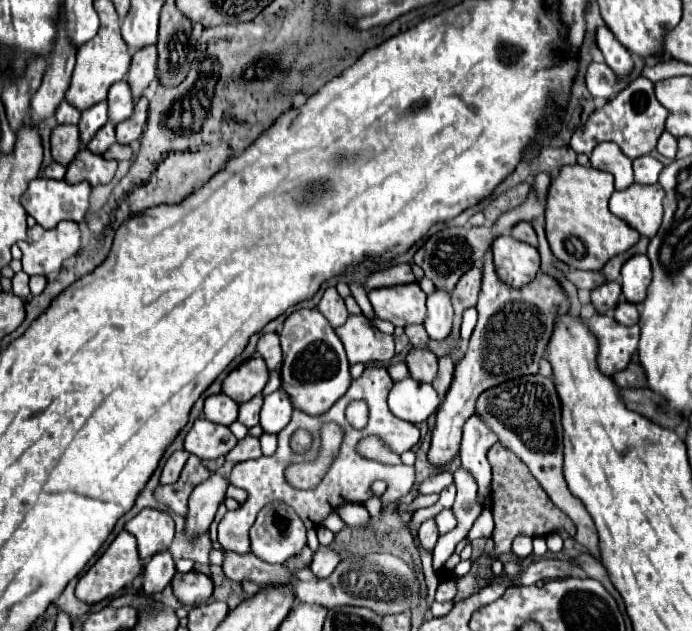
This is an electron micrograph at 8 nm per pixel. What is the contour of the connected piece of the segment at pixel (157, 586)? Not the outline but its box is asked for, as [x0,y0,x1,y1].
[144,552,176,594]

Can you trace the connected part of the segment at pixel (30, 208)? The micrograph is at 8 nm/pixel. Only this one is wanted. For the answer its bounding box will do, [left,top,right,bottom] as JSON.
[22,178,90,228]

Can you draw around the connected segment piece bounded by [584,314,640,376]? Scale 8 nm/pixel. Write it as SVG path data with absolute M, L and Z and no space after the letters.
M594 314L590 320L584 320L584 322L598 338L600 370L608 376L624 370L630 364L630 358L638 348L640 328L638 326L622 326L614 318L608 318L602 314Z

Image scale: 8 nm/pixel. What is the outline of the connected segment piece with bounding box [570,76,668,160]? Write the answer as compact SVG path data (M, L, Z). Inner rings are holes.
M640 76L640 78L632 80L628 84L628 88L618 92L616 98L606 102L604 108L596 110L588 118L588 122L574 132L574 136L570 140L570 148L576 154L590 154L596 144L610 140L610 142L616 142L620 146L620 150L628 158L634 160L644 154L650 154L656 148L656 142L658 142L660 134L664 132L666 116L668 116L668 110L654 96L654 84L648 78Z

